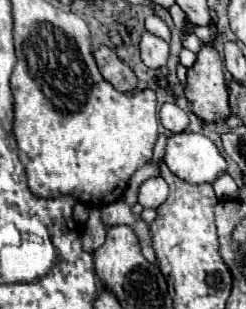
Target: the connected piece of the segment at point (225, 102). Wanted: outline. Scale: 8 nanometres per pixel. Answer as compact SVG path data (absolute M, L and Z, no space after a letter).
M203 43L195 65L187 69L185 95L189 109L197 117L205 121L219 121L229 117L229 87L223 79L221 55L213 45Z

